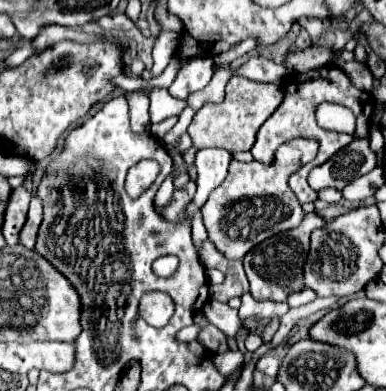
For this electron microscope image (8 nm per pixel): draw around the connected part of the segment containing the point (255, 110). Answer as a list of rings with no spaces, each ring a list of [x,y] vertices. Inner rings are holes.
[[[232,77],[226,85],[226,97],[222,103],[206,103],[196,111],[188,135],[192,137],[192,145],[196,149],[204,147],[220,147],[230,151],[232,155],[240,151],[250,151],[260,125],[270,117],[270,113],[280,105],[284,91],[280,85],[272,83],[256,83],[244,77]]]

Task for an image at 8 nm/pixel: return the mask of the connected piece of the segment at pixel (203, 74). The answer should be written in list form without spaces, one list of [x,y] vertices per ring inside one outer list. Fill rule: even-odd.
[[[212,56],[191,59],[178,73],[169,93],[176,99],[186,100],[194,91],[203,89],[212,78],[214,60]]]

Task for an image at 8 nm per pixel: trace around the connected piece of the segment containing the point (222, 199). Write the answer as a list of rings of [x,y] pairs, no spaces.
[[[290,139],[290,141],[282,143],[280,149],[276,151],[274,165],[264,165],[264,163],[258,163],[258,161],[254,161],[254,163],[240,163],[240,161],[232,159],[224,183],[220,183],[220,187],[216,187],[210,193],[208,201],[202,207],[202,221],[204,221],[204,227],[208,231],[208,239],[214,243],[216,249],[220,249],[220,253],[224,257],[240,259],[254,245],[262,243],[264,239],[268,239],[268,237],[272,237],[276,233],[282,233],[286,229],[294,229],[294,227],[298,227],[302,223],[306,213],[302,211],[296,195],[288,187],[288,177],[292,175],[292,171],[296,171],[302,165],[310,163],[316,157],[316,153],[318,153],[316,139]]]

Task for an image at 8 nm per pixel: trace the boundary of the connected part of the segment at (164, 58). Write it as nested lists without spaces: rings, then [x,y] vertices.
[[[164,31],[156,37],[156,43],[154,43],[154,51],[152,51],[152,59],[154,59],[154,67],[152,71],[144,70],[142,72],[142,79],[149,79],[152,77],[158,77],[166,65],[170,63],[170,59],[174,57],[176,53],[176,45],[180,41],[180,31]]]

